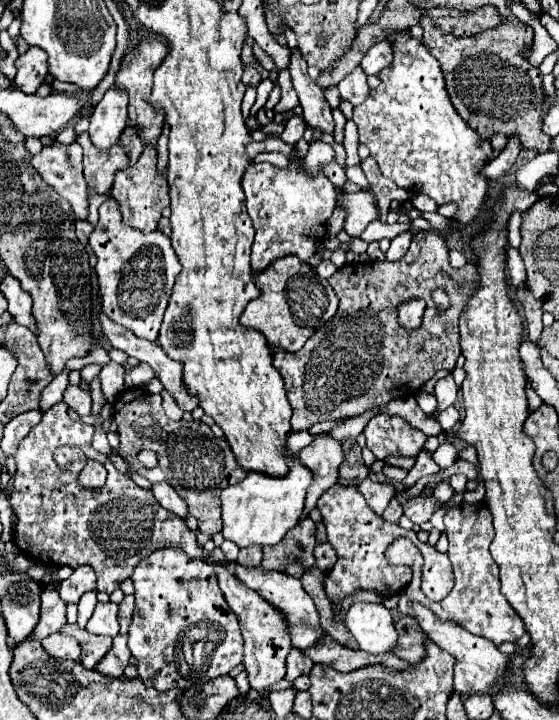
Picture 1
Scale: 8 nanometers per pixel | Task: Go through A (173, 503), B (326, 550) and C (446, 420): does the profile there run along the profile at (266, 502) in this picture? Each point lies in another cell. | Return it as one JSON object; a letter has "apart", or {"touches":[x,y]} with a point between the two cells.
{"A":"apart","B":"apart","C":"apart"}

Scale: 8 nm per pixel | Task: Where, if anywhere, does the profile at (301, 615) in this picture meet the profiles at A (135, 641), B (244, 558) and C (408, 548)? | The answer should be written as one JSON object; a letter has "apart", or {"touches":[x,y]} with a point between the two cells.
{"A":{"touches":[209,562]},"B":{"touches":[246,566]},"C":"apart"}

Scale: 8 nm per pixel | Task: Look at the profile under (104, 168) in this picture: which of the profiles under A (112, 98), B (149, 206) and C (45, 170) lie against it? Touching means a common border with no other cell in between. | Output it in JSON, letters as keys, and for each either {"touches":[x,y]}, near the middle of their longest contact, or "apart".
{"A":{"touches":[95,145]},"B":{"touches":[115,175]},"C":{"touches":[82,166]}}

